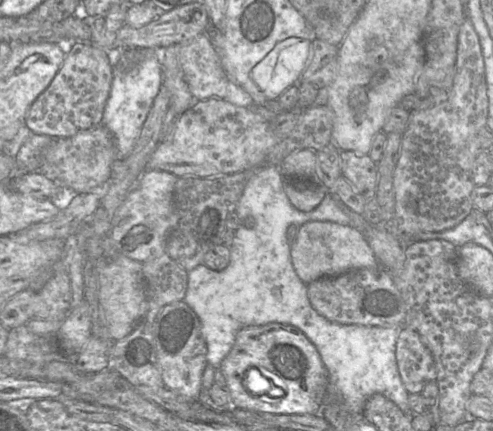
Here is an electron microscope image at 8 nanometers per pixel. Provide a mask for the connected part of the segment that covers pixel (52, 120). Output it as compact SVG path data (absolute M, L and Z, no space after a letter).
M75 42L62 66L39 97L30 106L25 125L32 133L52 138L71 137L102 124L113 76L113 55L90 43Z

